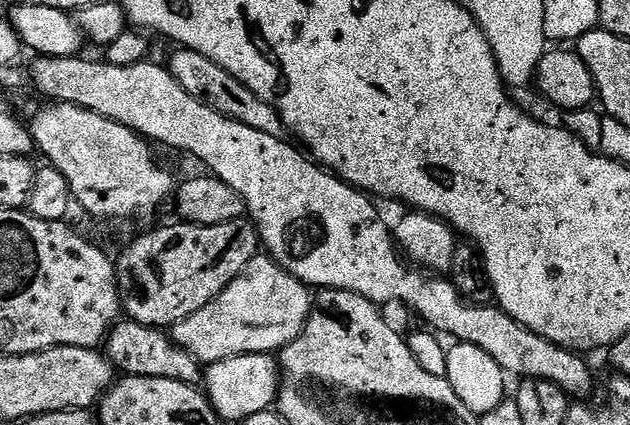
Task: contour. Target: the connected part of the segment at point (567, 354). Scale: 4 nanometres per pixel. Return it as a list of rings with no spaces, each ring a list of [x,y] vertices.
[[[82,55],[38,57],[35,65],[30,65],[28,69],[33,88],[38,88],[51,102],[84,107],[88,111],[104,115],[134,130],[147,142],[159,141],[170,149],[179,149],[190,157],[199,157],[210,168],[207,170],[213,176],[228,183],[228,187],[232,187],[232,191],[240,195],[246,205],[246,217],[258,233],[261,248],[270,260],[291,273],[296,280],[303,281],[307,287],[318,285],[319,290],[347,289],[356,295],[364,295],[364,299],[379,307],[387,307],[386,305],[392,304],[393,301],[399,301],[400,304],[407,305],[420,320],[427,321],[431,330],[447,338],[454,337],[450,339],[463,345],[480,347],[480,351],[492,355],[502,372],[511,378],[556,383],[571,398],[589,398],[586,396],[594,387],[594,379],[590,375],[589,363],[582,358],[585,356],[579,355],[575,350],[564,349],[561,345],[554,345],[548,339],[528,331],[523,325],[516,323],[516,319],[512,319],[493,304],[467,304],[449,279],[427,275],[414,267],[405,269],[391,226],[386,226],[385,219],[373,205],[375,202],[362,190],[346,184],[342,178],[335,177],[333,173],[308,159],[301,148],[293,149],[286,139],[246,127],[244,123],[206,106],[199,98],[193,98],[184,91],[165,64],[150,65],[151,62],[145,60],[132,67],[116,67],[106,64],[102,59],[85,61],[84,58]]]

